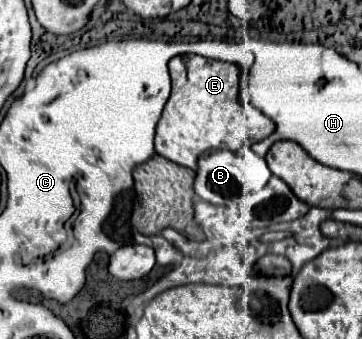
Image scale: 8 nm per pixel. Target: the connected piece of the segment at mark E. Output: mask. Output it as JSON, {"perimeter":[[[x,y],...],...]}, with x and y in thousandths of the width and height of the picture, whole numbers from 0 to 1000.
{"perimeter":[[[494,162],[467,180],[472,221],[472,286],[445,333],[445,351],[428,381],[428,445],[456,469],[511,487],[522,499],[544,499],[544,469],[572,440],[633,440],[660,445],[671,428],[699,428],[732,404],[743,404],[760,381],[760,363],[732,345],[721,327],[671,316],[660,298],[660,198],[622,180],[594,180],[550,162]]]}

